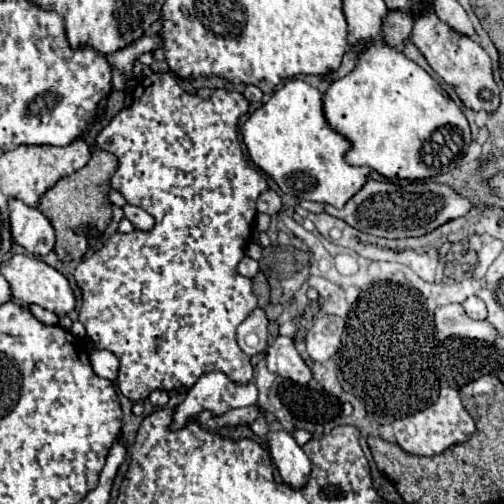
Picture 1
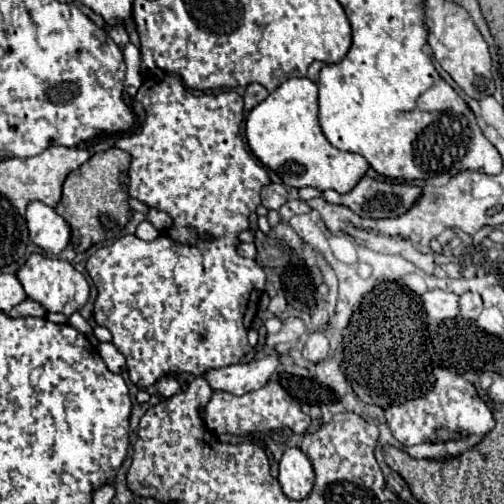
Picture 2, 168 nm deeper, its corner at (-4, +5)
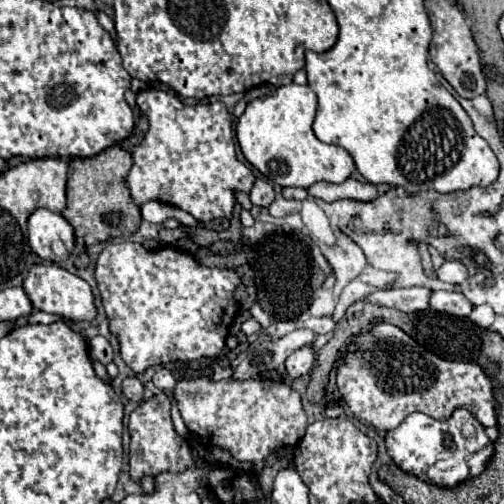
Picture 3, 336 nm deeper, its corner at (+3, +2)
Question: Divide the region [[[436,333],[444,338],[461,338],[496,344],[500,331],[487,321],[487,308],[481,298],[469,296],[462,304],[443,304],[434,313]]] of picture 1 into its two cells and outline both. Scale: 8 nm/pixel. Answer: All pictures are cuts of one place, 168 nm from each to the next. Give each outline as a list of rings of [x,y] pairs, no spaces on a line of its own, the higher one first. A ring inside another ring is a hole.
[[[469,296],[461,305],[465,309],[468,317],[475,320],[487,319],[487,308],[481,298]]]
[[[443,304],[434,313],[436,333],[444,338],[461,338],[496,344],[500,331],[487,319],[475,320],[468,317],[461,304]]]

